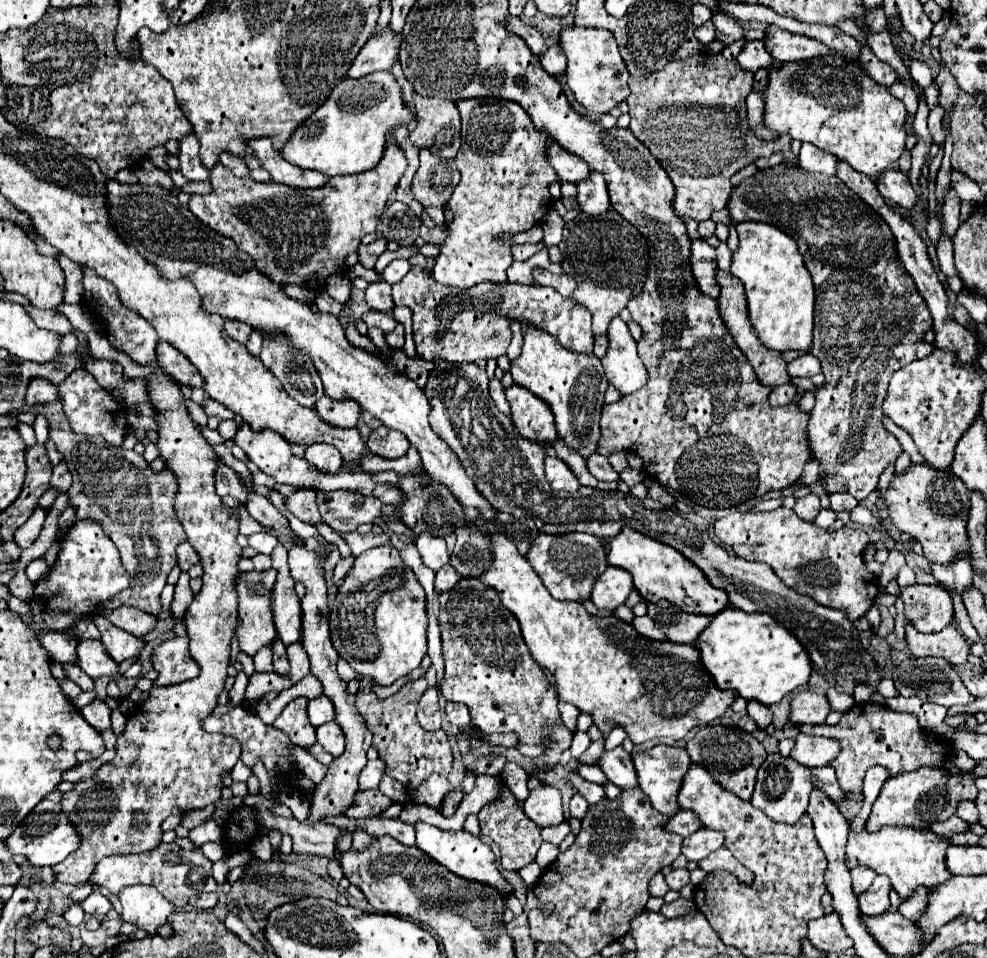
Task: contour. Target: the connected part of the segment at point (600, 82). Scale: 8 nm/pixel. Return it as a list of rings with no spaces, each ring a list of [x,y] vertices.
[[[569,25],[559,31],[559,45],[567,57],[567,85],[581,105],[595,113],[609,113],[619,101],[627,99],[629,73],[611,31]]]

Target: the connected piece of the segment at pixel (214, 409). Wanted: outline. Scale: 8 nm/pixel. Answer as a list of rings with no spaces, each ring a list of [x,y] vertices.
[[[205,397],[205,401],[203,401],[203,411],[207,413],[207,419],[209,419],[207,427],[209,427],[209,429],[217,429],[219,421],[223,421],[223,419],[233,419],[233,417],[235,417],[225,405],[219,405],[219,403],[213,401],[211,397]]]

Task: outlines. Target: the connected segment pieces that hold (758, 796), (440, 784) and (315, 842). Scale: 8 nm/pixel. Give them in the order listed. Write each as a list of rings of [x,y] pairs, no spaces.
[[[773,751],[767,753],[763,765],[757,769],[757,785],[751,797],[751,805],[759,807],[767,817],[771,817],[777,823],[795,823],[807,811],[811,789],[811,769],[797,763],[791,757],[783,757],[779,751]]]
[[[431,773],[427,781],[423,781],[415,793],[413,793],[413,801],[415,803],[423,803],[429,807],[439,807],[441,799],[449,793],[449,783],[445,777],[441,777],[439,773]]]
[[[269,811],[259,813],[259,821],[263,831],[279,829],[293,837],[293,851],[305,855],[321,855],[333,859],[337,853],[337,841],[343,837],[343,829],[329,823],[311,823],[311,821],[297,821],[297,819],[283,819],[273,817]]]

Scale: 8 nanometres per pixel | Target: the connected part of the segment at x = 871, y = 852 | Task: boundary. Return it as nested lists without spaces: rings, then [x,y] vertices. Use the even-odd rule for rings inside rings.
[[[881,827],[879,831],[871,833],[867,829],[863,831],[851,831],[847,835],[847,849],[845,849],[845,863],[847,869],[853,869],[857,865],[867,865],[875,873],[889,875],[893,889],[899,893],[899,897],[909,897],[915,887],[925,885],[931,889],[931,885],[939,885],[949,879],[949,873],[943,865],[943,853],[949,845],[941,841],[931,831],[917,831],[907,827]]]

